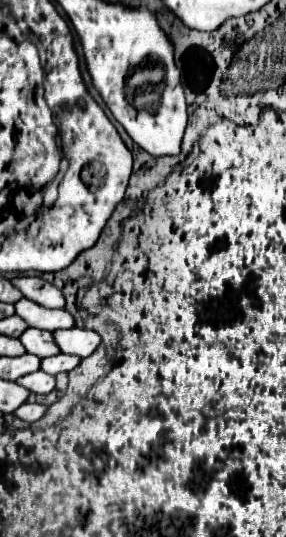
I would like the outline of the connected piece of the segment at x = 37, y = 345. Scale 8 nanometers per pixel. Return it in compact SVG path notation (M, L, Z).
M26 329L20 337L28 353L34 353L38 357L50 357L60 353L60 347L56 347L56 341L52 339L50 331L44 329Z

